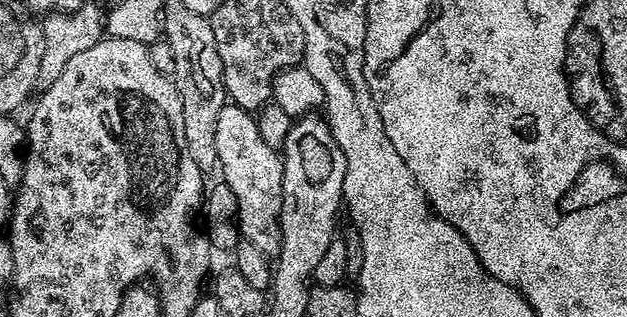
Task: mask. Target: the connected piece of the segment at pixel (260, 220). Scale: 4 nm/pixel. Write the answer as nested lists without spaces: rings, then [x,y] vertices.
[[[228,102],[217,117],[218,170],[223,170],[222,182],[233,189],[239,210],[239,234],[253,241],[261,253],[278,256],[281,245],[281,205],[283,204],[283,161],[280,152],[261,137],[256,116]]]

